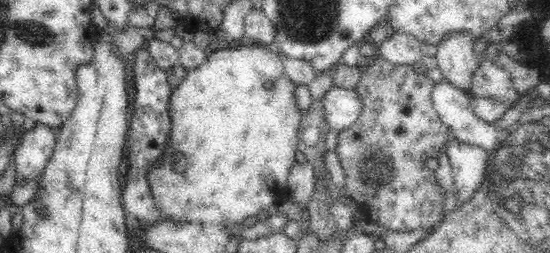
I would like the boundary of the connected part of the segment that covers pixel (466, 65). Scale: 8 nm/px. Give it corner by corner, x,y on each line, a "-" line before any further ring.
452,32
437,46
435,54
442,79
472,97
472,82
477,70
474,36
466,32

